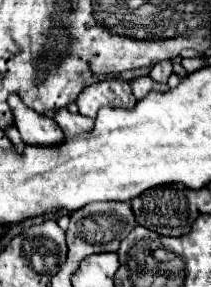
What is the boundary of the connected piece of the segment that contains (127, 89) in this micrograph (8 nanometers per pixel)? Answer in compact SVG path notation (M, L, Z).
M111 78L111 80L91 84L77 98L79 112L83 116L89 116L89 118L95 118L97 110L103 108L103 106L133 108L135 102L137 100L135 100L135 96L131 92L131 84L125 82L125 80L119 80L119 78Z

